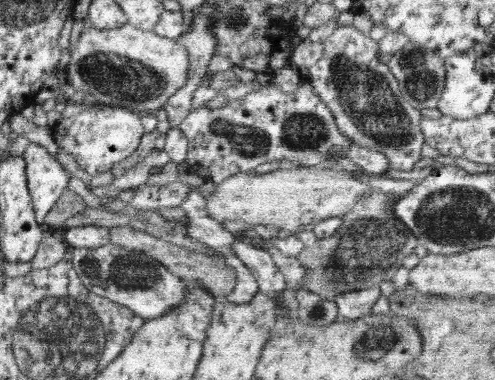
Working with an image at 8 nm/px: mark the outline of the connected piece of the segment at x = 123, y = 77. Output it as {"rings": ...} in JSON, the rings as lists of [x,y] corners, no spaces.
{"rings":[[[126,23],[120,28],[113,29],[97,29],[96,27],[85,28],[79,36],[77,45],[75,46],[75,52],[72,54],[69,61],[69,66],[67,68],[68,76],[70,82],[75,90],[83,90],[92,94],[97,100],[97,104],[110,105],[111,107],[120,107],[127,108],[132,112],[137,112],[141,115],[155,113],[158,110],[162,109],[164,104],[168,102],[168,99],[179,89],[185,85],[185,82],[188,78],[188,55],[186,49],[183,45],[177,40],[172,40],[164,36],[160,36],[154,32],[154,30],[147,29],[144,31],[142,27],[133,25],[131,23]]]}

